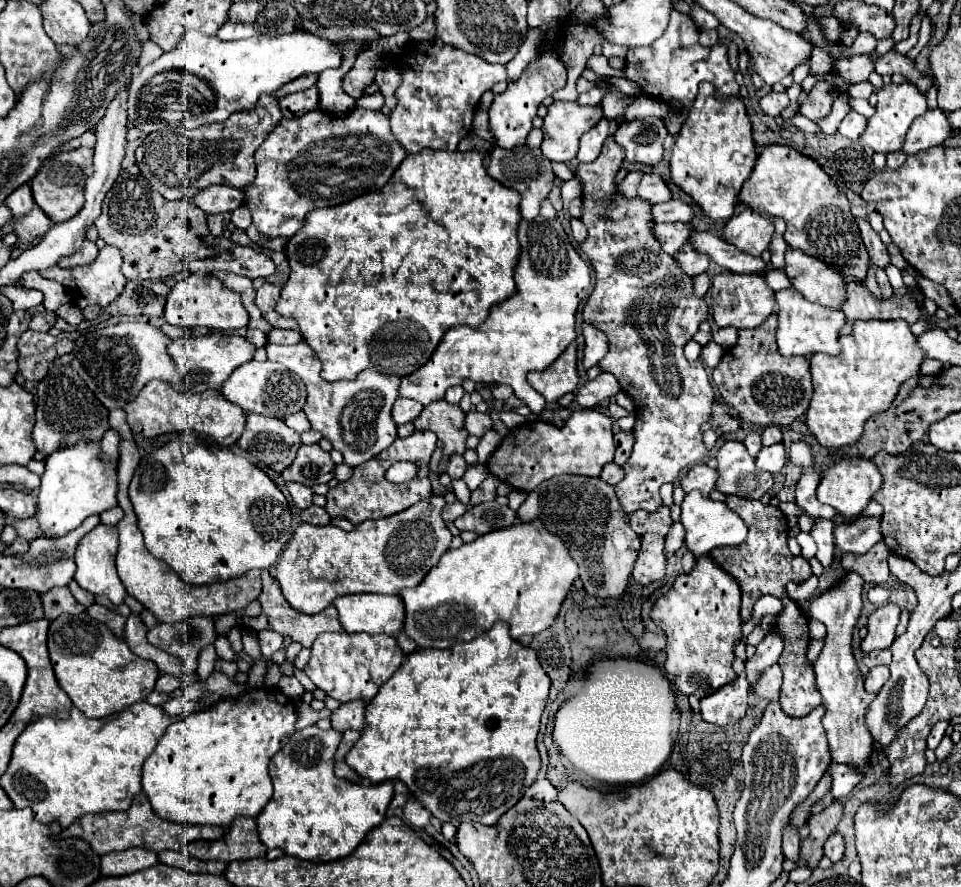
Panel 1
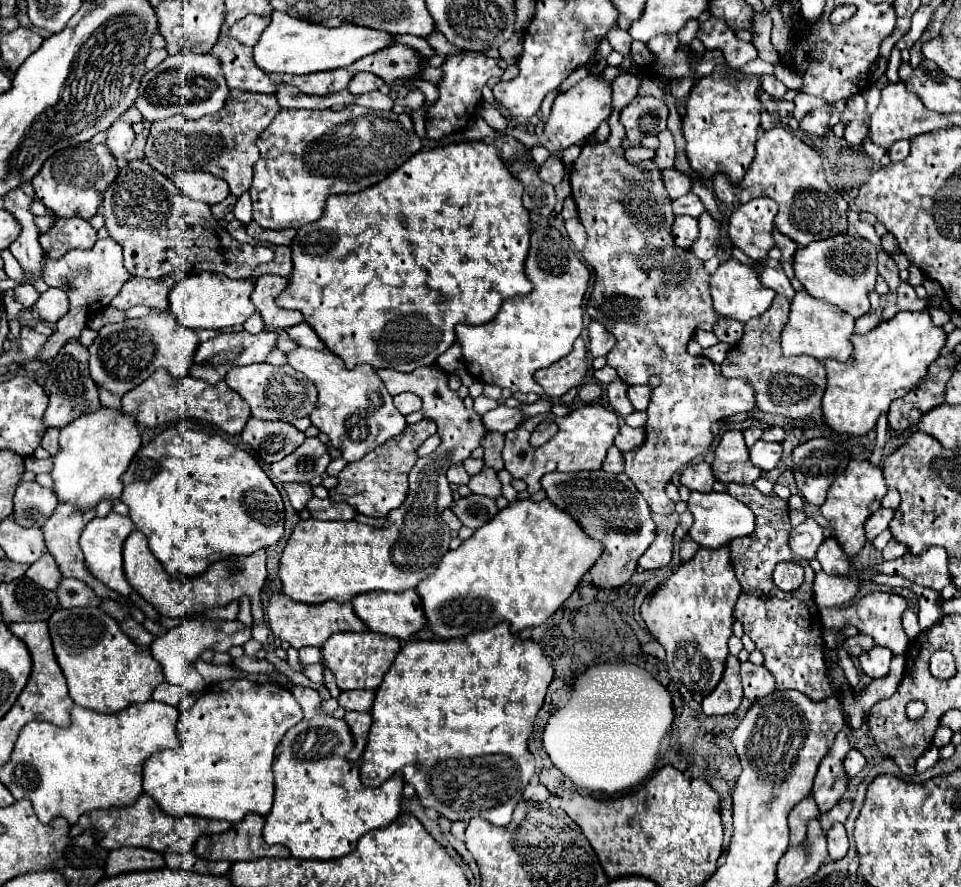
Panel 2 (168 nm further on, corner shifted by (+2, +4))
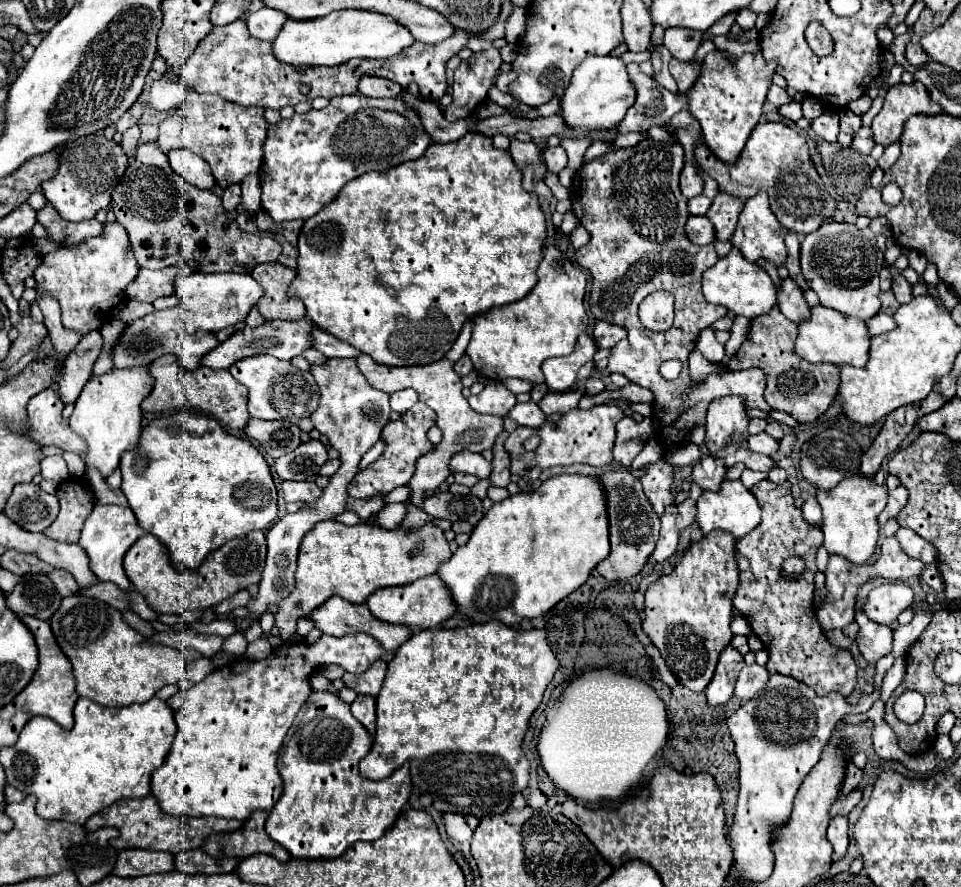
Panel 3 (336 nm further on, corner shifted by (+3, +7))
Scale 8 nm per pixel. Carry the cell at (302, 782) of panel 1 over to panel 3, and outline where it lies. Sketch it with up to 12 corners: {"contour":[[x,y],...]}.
{"contour":[[312,691],[280,757],[266,833],[296,859],[376,841],[408,765],[360,777],[372,737]]}

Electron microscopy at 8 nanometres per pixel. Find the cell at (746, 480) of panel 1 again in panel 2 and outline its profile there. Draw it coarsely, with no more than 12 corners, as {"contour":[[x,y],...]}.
{"contour":[[725,430],[713,462],[715,478],[753,484],[761,468],[749,462],[739,430]]}

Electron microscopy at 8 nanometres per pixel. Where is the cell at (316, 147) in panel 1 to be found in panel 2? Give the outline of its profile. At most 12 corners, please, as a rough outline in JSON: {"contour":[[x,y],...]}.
{"contour":[[281,110],[261,134],[253,220],[321,218],[423,148],[407,114]]}

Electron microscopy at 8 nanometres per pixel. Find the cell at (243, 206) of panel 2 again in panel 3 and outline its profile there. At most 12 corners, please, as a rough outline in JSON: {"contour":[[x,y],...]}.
{"contour":[[258,173],[242,181],[242,205],[248,213],[260,211]]}

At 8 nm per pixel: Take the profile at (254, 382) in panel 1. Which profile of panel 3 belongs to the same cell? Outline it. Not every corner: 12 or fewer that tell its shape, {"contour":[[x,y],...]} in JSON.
{"contour":[[272,355],[234,363],[256,419],[298,423],[318,407],[308,371]]}

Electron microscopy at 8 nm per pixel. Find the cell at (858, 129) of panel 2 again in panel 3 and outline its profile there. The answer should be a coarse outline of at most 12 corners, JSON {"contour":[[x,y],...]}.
{"contour":[[860,127],[854,133],[852,147],[870,155],[874,147],[872,129]]}

